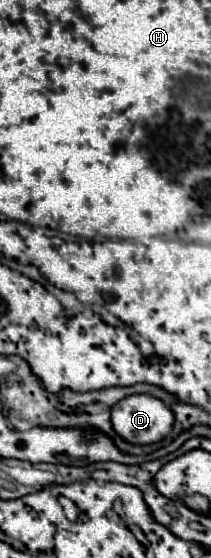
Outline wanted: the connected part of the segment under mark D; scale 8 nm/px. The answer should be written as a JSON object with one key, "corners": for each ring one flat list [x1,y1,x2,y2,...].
{"corners":[[136,394,120,400,110,410,114,432,130,444,154,444,168,436,174,418,164,402,158,398]]}

